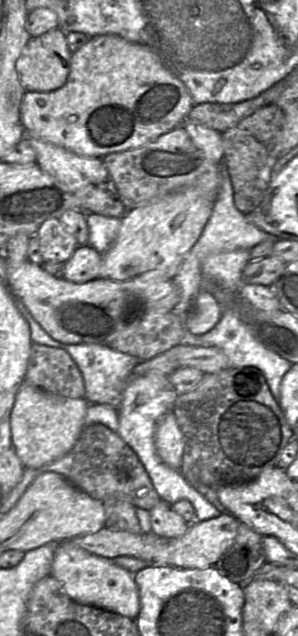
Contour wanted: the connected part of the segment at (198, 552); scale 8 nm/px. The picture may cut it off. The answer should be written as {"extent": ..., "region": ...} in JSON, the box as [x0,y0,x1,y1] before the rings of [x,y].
{"extent":[170,513,240,569],"region":[[[230,513],[190,524],[188,531],[173,542],[170,566],[205,569],[214,566],[234,542],[240,522]]]}

